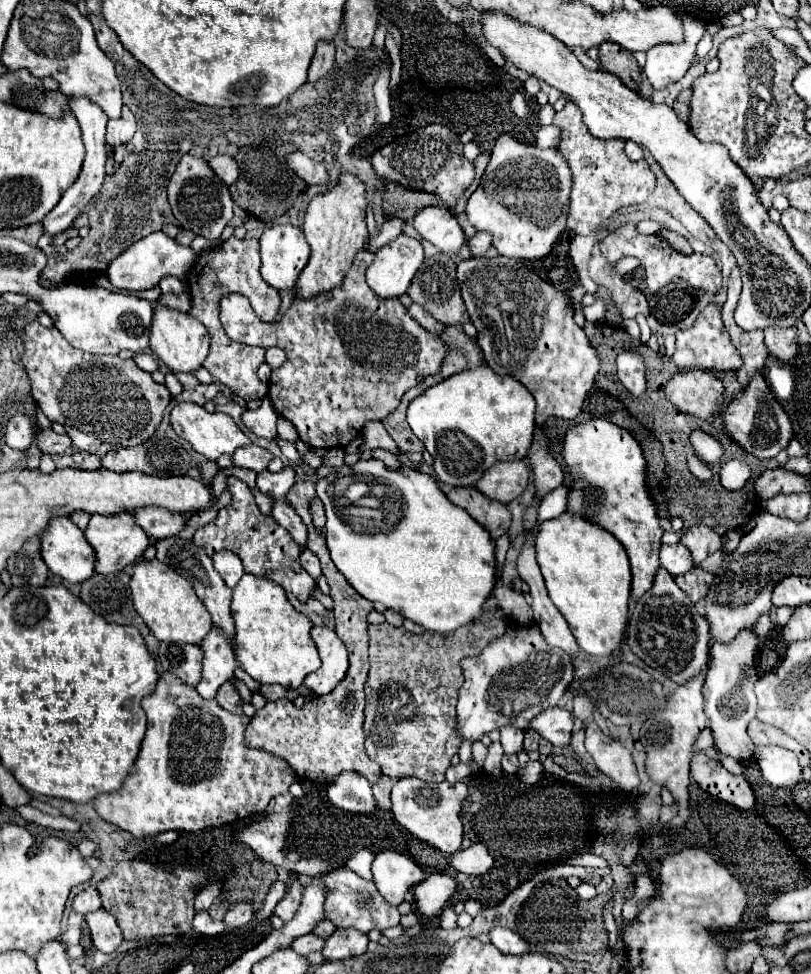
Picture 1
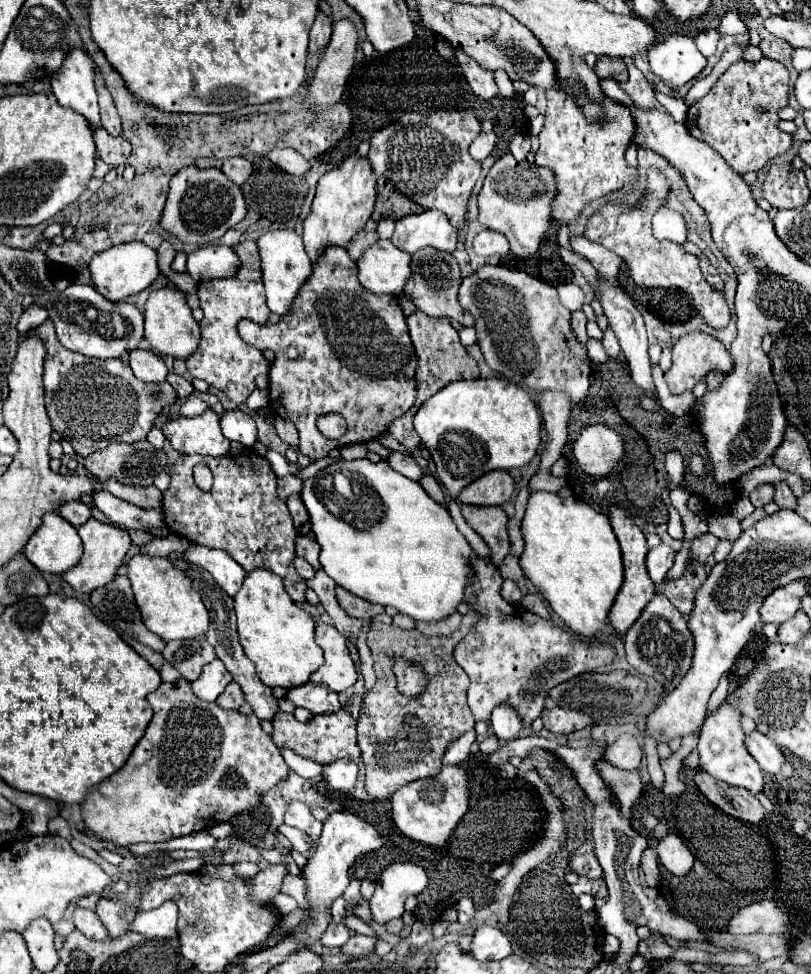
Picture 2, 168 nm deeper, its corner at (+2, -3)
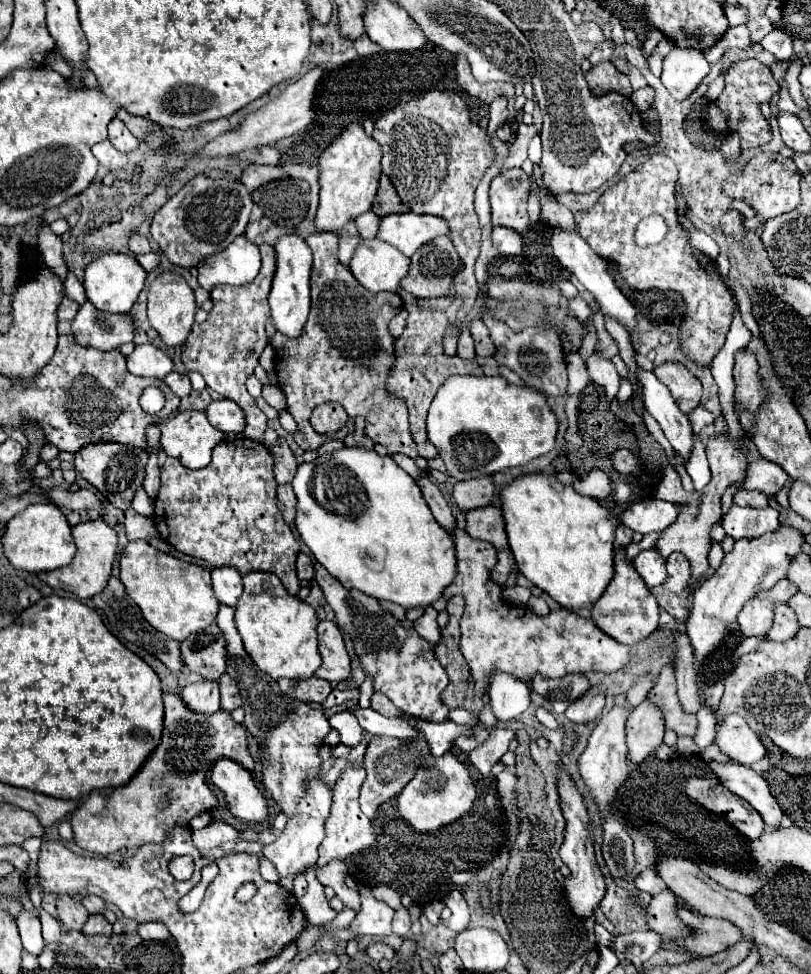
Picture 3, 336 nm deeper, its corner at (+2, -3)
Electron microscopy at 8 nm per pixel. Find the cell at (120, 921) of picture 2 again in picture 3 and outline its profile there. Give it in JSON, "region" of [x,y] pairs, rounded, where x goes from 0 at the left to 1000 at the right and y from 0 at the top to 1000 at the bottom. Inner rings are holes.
{"region":[[[118,937],[109,941],[109,948],[101,954],[104,960],[138,960],[138,950],[131,946],[128,939]]]}

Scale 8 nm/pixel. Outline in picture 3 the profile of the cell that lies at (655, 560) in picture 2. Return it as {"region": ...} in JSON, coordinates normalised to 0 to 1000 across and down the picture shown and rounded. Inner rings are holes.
{"region":[[[799,564],[799,566],[789,566],[779,578],[782,578],[784,586],[792,590],[792,594],[797,597],[797,601],[809,603],[821,592],[819,576],[821,574],[814,572],[814,568],[809,568],[809,564]]]}

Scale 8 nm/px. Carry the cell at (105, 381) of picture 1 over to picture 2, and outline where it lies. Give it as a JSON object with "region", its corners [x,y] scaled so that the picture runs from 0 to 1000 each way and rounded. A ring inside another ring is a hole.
{"region":[[[57,328],[42,340],[59,352],[59,367],[54,371],[54,401],[64,440],[101,469],[109,469],[138,455],[165,455],[180,451],[192,426],[202,418],[215,416],[219,410],[207,391],[200,391],[197,395],[178,393],[165,387],[160,375],[150,369],[111,369],[79,358],[69,346],[64,328]]]}

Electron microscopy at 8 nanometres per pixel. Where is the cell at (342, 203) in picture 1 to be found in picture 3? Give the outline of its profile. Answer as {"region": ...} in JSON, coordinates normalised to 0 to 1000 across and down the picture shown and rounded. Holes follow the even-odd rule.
{"region":[[[434,126],[422,139],[395,159],[395,210],[387,223],[392,237],[419,239],[427,229],[459,215],[469,184],[469,149],[454,141],[446,128]]]}

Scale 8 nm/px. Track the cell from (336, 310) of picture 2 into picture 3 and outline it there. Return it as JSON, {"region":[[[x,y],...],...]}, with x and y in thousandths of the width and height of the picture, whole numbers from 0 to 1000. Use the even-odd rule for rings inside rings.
{"region":[[[385,239],[382,243],[377,243],[377,249],[382,252],[382,256],[387,260],[385,284],[382,284],[385,317],[382,317],[380,334],[375,334],[375,342],[365,348],[350,346],[345,340],[340,340],[330,350],[340,360],[340,387],[343,387],[343,397],[353,406],[353,422],[367,434],[367,443],[363,445],[363,453],[375,463],[390,463],[400,453],[407,453],[407,451],[422,453],[427,447],[436,445],[436,430],[449,428],[449,432],[451,432],[449,447],[451,449],[456,449],[466,457],[473,457],[478,461],[478,465],[498,465],[498,467],[506,467],[510,471],[515,465],[513,465],[513,455],[508,453],[506,440],[503,440],[503,418],[498,412],[493,412],[493,408],[488,408],[486,403],[481,403],[476,399],[478,383],[483,381],[483,375],[488,373],[488,364],[486,364],[488,346],[483,346],[478,332],[483,325],[488,325],[496,319],[498,311],[496,311],[491,301],[464,301],[464,303],[454,301],[439,289],[439,284],[432,280],[432,276],[419,272],[417,264],[414,264],[417,241]],[[404,412],[419,414],[427,420],[429,434],[409,447],[390,447],[387,449],[387,440],[382,436],[382,424],[390,416],[404,414]]]}

